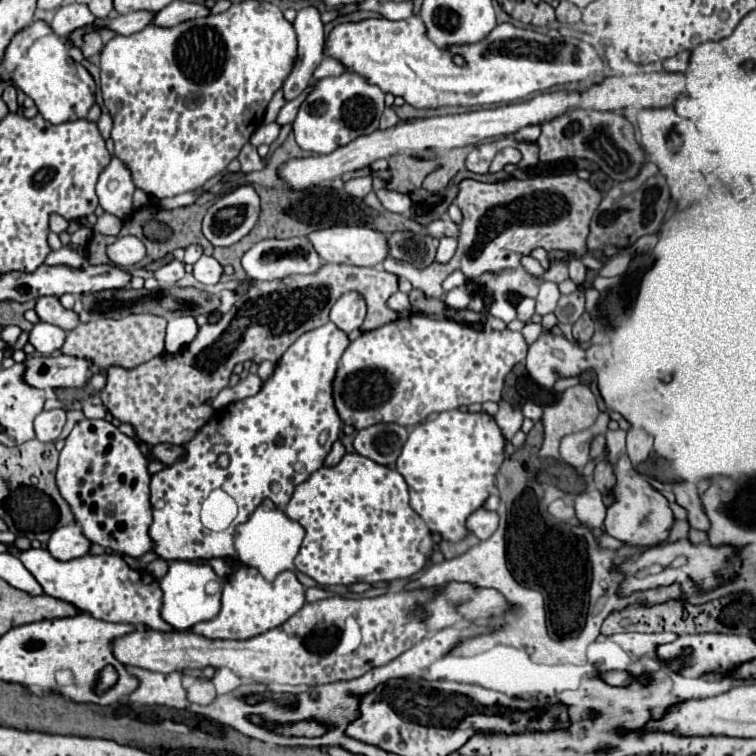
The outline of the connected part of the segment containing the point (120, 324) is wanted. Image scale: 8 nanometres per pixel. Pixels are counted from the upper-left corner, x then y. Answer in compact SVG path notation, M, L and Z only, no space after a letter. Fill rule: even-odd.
M130 314L120 320L98 318L88 324L78 324L74 330L70 330L62 346L62 354L82 356L94 364L94 370L108 370L110 366L136 368L138 364L164 354L164 334L166 320L154 314Z

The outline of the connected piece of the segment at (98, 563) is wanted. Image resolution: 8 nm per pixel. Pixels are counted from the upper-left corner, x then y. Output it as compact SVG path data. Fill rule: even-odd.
M26 550L20 552L18 558L26 566L26 570L38 580L44 588L44 594L64 600L76 606L78 612L90 614L98 620L110 622L128 622L128 624L146 624L152 630L164 630L166 622L160 616L160 598L162 592L158 588L158 580L148 572L132 570L122 556L118 554L102 554L102 556L82 556L70 562L60 562L52 558L48 550Z

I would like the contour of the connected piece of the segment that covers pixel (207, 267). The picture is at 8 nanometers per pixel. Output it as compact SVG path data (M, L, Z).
M202 256L194 264L194 278L202 284L218 284L222 274L224 274L222 264L218 260L214 260L212 256Z

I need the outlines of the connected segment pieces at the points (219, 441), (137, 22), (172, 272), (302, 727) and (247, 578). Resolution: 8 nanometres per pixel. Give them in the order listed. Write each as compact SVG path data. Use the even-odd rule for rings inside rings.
M324 324L316 330L310 330L302 334L278 360L274 374L262 384L260 392L238 400L222 410L218 410L208 424L204 424L198 430L198 436L190 440L190 444L184 444L184 456L166 466L164 470L156 472L150 482L150 504L152 504L152 526L148 530L150 540L154 540L154 552L158 558L166 562L182 560L182 562L196 562L196 560L214 560L214 558L234 558L234 536L236 536L236 524L246 522L254 508L266 498L270 498L276 508L284 508L292 494L294 488L302 482L306 482L318 468L324 466L324 458L330 452L330 446L338 440L340 430L342 430L342 420L334 408L334 396L332 396L332 384L334 384L334 372L338 372L338 364L342 358L342 352L350 346L350 338L346 332L342 332L336 324ZM328 430L330 438L326 446L320 446L316 442L316 436ZM228 454L230 456L230 466L220 468L218 466L218 456ZM222 488L226 494L232 494L234 500L238 502L238 518L236 522L224 530L224 532L212 532L206 530L200 522L200 504L202 500L214 490Z
M130 12L130 14L124 14L124 16L116 16L116 18L104 18L104 20L96 20L96 26L106 26L110 30L114 30L116 34L124 34L124 36L130 36L130 34L136 34L140 30L144 30L150 20L154 20L154 12Z
M172 260L172 262L164 264L162 268L158 268L158 270L154 272L154 276L156 276L158 282L170 282L170 284L178 282L180 278L184 278L184 274L186 274L184 262L180 262L180 260Z
M298 722L298 724L290 724L290 726L282 726L276 728L280 734L288 734L288 736L322 736L326 732L324 726L318 726L316 722Z
M240 566L226 578L222 592L222 610L218 612L218 616L208 622L196 624L192 630L210 640L248 640L284 624L304 604L304 586L294 572L282 572L274 582L266 582L256 568Z

